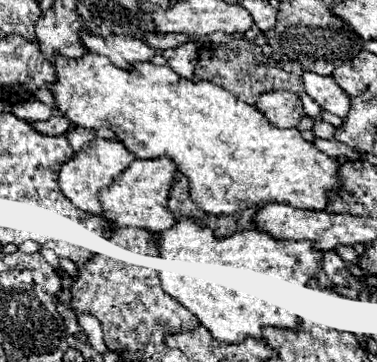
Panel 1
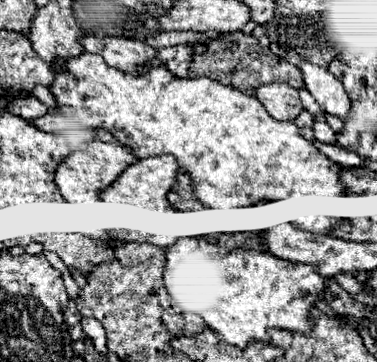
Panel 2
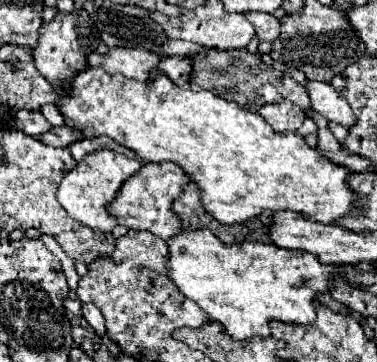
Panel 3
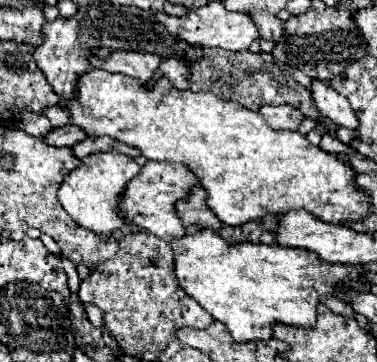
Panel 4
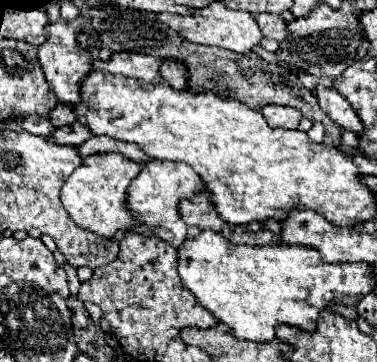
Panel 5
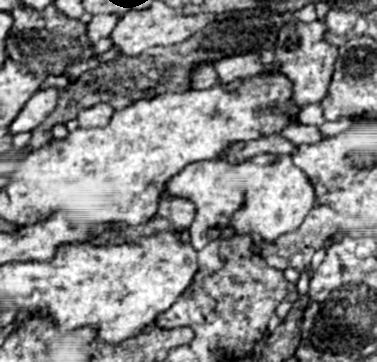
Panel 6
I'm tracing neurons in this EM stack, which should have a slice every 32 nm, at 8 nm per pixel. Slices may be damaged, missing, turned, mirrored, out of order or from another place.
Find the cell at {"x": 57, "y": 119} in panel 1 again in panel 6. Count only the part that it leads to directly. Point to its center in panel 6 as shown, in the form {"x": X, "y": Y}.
{"x": 299, "y": 134}

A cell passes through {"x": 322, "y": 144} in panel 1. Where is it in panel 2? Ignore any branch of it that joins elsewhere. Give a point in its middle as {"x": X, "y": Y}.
{"x": 339, "y": 155}

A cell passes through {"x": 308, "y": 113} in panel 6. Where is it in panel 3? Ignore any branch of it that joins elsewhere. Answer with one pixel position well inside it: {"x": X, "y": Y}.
{"x": 51, "y": 113}

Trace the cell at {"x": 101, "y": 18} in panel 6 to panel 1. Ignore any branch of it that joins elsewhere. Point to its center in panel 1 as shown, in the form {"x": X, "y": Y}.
{"x": 265, "y": 16}

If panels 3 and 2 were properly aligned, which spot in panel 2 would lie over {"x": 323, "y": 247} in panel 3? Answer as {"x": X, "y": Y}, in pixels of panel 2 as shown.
{"x": 324, "y": 258}

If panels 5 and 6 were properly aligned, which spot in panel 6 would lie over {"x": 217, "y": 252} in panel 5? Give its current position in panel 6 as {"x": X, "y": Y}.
{"x": 159, "y": 252}

